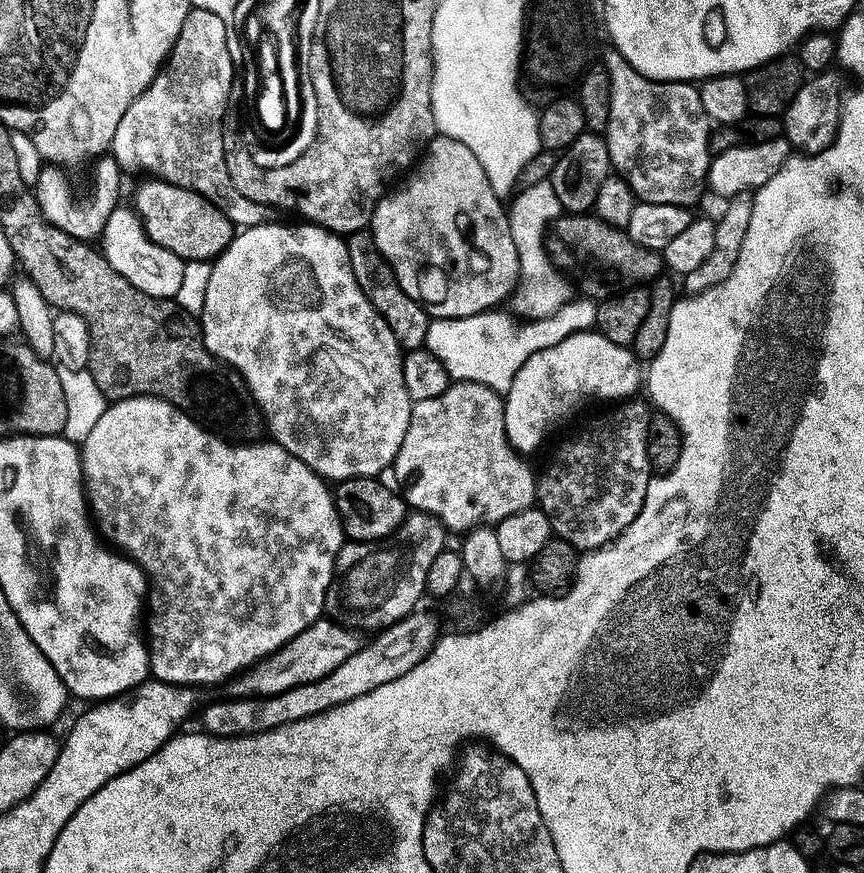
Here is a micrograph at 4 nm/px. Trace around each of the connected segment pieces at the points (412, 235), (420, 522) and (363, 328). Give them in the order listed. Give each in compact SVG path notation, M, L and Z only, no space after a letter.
M437 135L436 139L428 145L426 155L415 165L414 171L408 178L409 180L397 192L389 191L376 205L370 216L370 234L374 238L378 250L394 270L402 290L406 290L406 294L410 294L410 298L414 298L420 303L428 311L429 317L436 320L474 318L476 315L499 309L500 303L504 299L505 303L515 293L516 285L520 283L520 259L518 258L518 250L514 246L505 201L494 194L494 190L486 178L486 170L482 170L482 162L478 162L478 158L474 158L470 146L462 146L462 142L454 142L454 138L449 136Z
M413 511L391 540L381 540L378 544L345 543L336 559L336 573L328 591L327 615L353 630L363 630L365 633L375 633L392 627L399 620L407 620L419 609L416 607L420 599L425 599L430 570L438 556L449 547L448 539L449 533L440 521L425 512Z
M271 222L257 228L245 228L232 240L232 245L211 265L210 284L206 288L206 302L202 315L202 335L204 345L210 354L223 362L229 369L235 370L244 377L252 392L257 408L260 409L266 428L272 431L271 439L287 450L294 458L298 458L310 470L314 470L328 482L341 480L357 480L358 478L383 477L384 471L395 465L398 454L402 450L402 442L406 442L406 434L410 430L410 418L414 403L407 393L403 378L405 349L400 347L398 338L394 338L394 330L386 326L382 314L374 310L374 306L362 294L362 286L358 286L358 278L354 278L354 270L350 262L347 243L341 237L309 222L300 222L297 228L288 224Z

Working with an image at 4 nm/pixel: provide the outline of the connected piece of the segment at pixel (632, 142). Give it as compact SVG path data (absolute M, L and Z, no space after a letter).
M608 50L608 53L605 54L604 68L608 71L608 73L606 73L606 79L610 86L610 106L608 107L606 139L615 175L622 180L627 180L629 187L632 188L635 199L641 204L691 209L695 206L694 204L698 203L700 200L700 183L703 185L705 181L707 181L708 171L714 159L713 152L709 148L710 121L706 113L704 113L702 98L700 97L700 88L692 82L685 82L682 84L663 84L661 80L647 80L642 74L638 74L634 71L630 66L630 62L626 62L626 58L622 58L622 54L615 50Z

